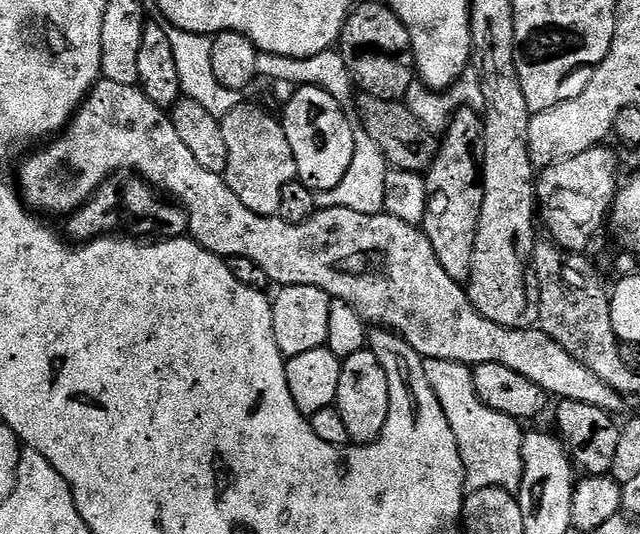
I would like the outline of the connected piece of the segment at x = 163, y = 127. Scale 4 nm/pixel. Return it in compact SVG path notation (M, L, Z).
M105 79L99 80L98 84L91 89L85 101L79 105L78 112L70 118L69 125L53 139L47 140L41 147L35 148L33 152L34 151L35 153L19 167L16 185L20 190L22 200L26 202L27 206L29 206L33 212L39 215L51 213L52 216L59 217L59 219L65 218L67 215L81 209L82 206L90 200L94 192L96 192L108 178L115 175L126 175L131 173L141 177L143 181L147 181L148 184L153 185L155 189L161 191L163 194L169 195L189 213L189 236L200 248L212 251L216 256L223 259L229 259L231 257L247 257L248 259L252 259L268 274L268 279L278 287L283 285L320 287L320 291L327 293L331 299L348 303L348 307L352 307L352 311L356 311L356 315L360 315L371 326L389 329L397 333L398 336L403 337L403 339L424 359L427 357L431 357L432 359L448 359L449 361L464 363L471 367L479 365L480 363L504 363L504 367L512 367L512 371L524 375L524 379L532 379L532 383L536 383L540 386L542 392L547 395L553 395L553 393L555 393L555 398L563 401L592 403L592 407L605 409L606 412L611 415L618 415L618 412L622 409L622 401L624 402L623 394L612 391L612 387L608 387L608 383L604 383L604 379L599 379L597 375L592 375L592 371L588 371L588 367L584 367L584 363L576 363L576 359L572 359L572 355L568 355L568 351L564 351L564 347L560 347L560 343L556 343L548 334L543 333L541 328L505 329L504 327L500 327L500 323L492 323L492 319L484 319L484 315L480 315L480 311L476 311L476 307L470 302L469 292L463 288L459 281L452 279L448 275L448 271L444 271L444 267L440 267L440 259L436 259L436 251L432 251L432 243L428 243L426 234L422 232L419 226L404 223L385 211L377 213L376 215L360 215L360 211L348 211L348 207L319 209L314 216L309 217L307 221L299 225L296 223L288 223L279 216L261 217L252 211L248 211L248 207L244 207L244 203L240 203L240 199L236 199L232 187L228 187L228 183L223 174L204 171L204 167L200 167L200 163L196 163L196 158L192 156L192 151L188 151L187 145L180 140L180 135L176 132L173 116L171 116L167 110L160 108L156 103L152 103L152 99L148 99L148 95L144 95L144 91L138 85L112 83Z

